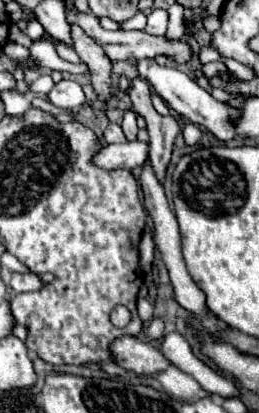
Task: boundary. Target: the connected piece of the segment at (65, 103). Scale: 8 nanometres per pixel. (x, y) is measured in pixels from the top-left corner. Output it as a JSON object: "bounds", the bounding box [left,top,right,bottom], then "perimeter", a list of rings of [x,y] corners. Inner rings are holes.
{"bounds":[47,80,85,112],"perimeter":[[[61,80],[53,86],[53,90],[47,94],[47,100],[55,104],[57,108],[63,108],[67,112],[77,112],[85,104],[85,94],[77,82]]]}

